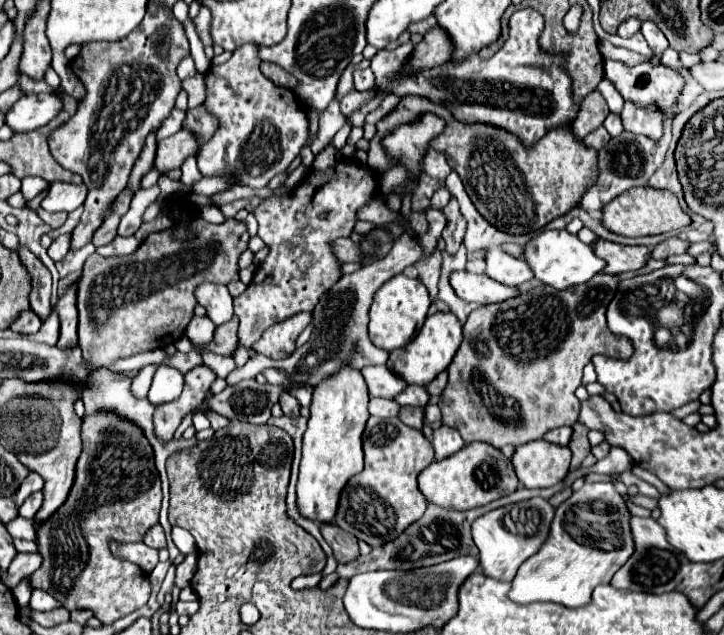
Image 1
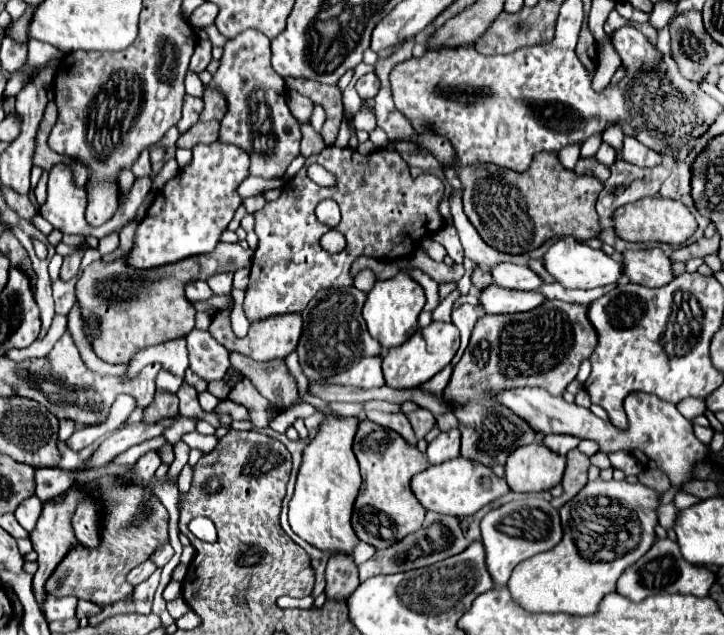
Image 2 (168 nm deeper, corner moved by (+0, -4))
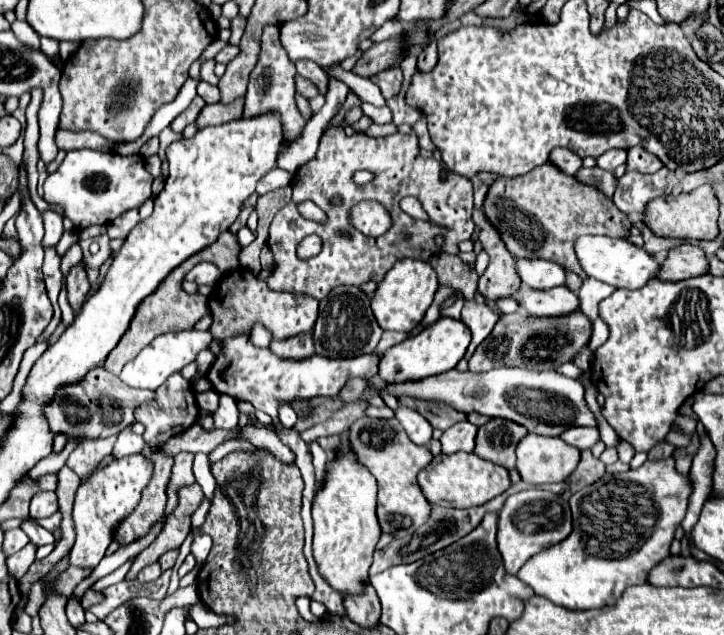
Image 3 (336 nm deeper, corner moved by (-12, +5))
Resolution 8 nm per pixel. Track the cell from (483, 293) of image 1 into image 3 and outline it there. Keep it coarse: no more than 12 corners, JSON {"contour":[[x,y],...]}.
{"contour":[[566,286],[520,288],[514,296],[532,316],[562,316],[578,308]]}

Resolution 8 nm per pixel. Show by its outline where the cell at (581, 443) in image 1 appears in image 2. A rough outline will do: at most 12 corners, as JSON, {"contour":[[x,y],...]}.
{"contour":[[578,449],[566,455],[564,493],[552,499],[560,509],[588,483],[590,461]]}

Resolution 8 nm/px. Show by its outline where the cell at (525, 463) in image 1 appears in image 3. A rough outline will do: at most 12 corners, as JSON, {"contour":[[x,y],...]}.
{"contour":[[528,434],[516,448],[522,480],[564,482],[580,450]]}

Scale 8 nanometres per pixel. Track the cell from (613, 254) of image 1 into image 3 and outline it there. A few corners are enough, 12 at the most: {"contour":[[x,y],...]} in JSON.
{"contour":[[698,246],[668,250],[658,278],[680,282],[708,272]]}

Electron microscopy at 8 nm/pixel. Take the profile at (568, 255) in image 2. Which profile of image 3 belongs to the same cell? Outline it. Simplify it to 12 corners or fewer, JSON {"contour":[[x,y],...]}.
{"contour":[[580,236],[586,276],[640,288],[660,264],[624,238]]}

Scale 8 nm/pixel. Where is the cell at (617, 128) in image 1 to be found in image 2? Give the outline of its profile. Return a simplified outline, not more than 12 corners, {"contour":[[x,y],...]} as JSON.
{"contour":[[602,143],[596,157],[598,163],[610,167],[616,151],[608,143]]}

